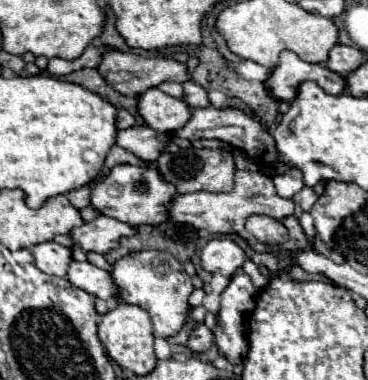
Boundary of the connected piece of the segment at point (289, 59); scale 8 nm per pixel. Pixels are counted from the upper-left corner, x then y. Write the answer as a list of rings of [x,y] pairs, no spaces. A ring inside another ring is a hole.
[[[294,51],[280,53],[280,65],[272,71],[266,85],[276,99],[292,101],[302,81],[316,81],[330,95],[342,95],[346,91],[346,79],[340,73],[330,71],[322,63],[306,63]]]

